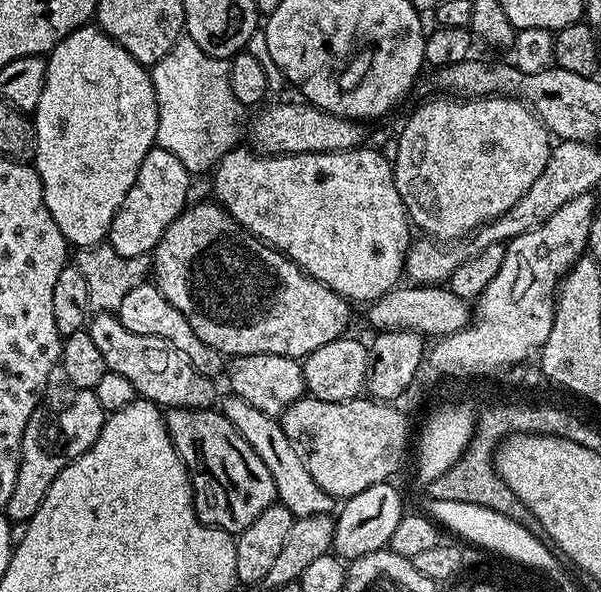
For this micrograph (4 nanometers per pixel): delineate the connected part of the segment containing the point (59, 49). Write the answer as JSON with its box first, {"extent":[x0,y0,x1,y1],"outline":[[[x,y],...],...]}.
{"extent":[33,24,157,247],"outline":[[[88,24],[65,36],[46,55],[47,71],[41,100],[33,112],[35,152],[33,165],[39,174],[49,216],[57,220],[61,236],[72,247],[100,245],[106,239],[125,192],[133,188],[141,160],[155,146],[157,100],[148,67],[143,66],[121,44],[103,33],[98,25]]]}

